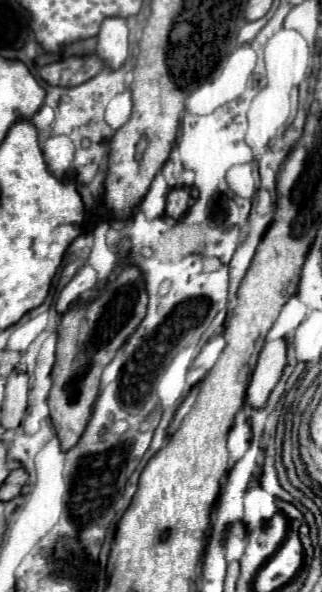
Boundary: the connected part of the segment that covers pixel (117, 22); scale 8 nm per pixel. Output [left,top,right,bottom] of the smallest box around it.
[97,16,129,68]

